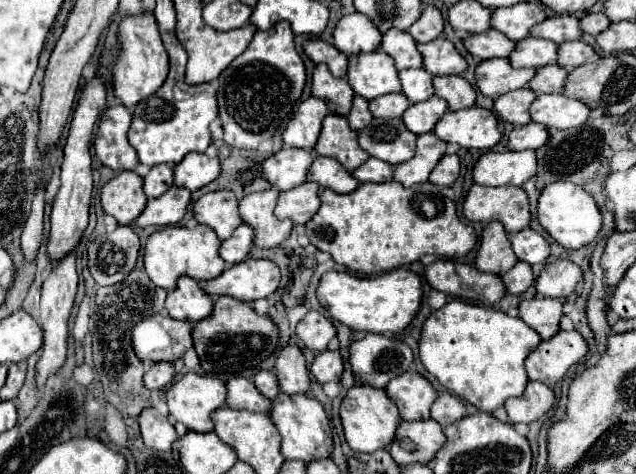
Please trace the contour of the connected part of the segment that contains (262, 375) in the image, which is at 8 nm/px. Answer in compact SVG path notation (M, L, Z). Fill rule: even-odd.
M267 370L257 372L257 374L255 374L255 386L257 386L257 390L259 390L265 398L269 398L269 400L273 400L273 398L279 394L277 378L273 376L273 372L267 372Z

